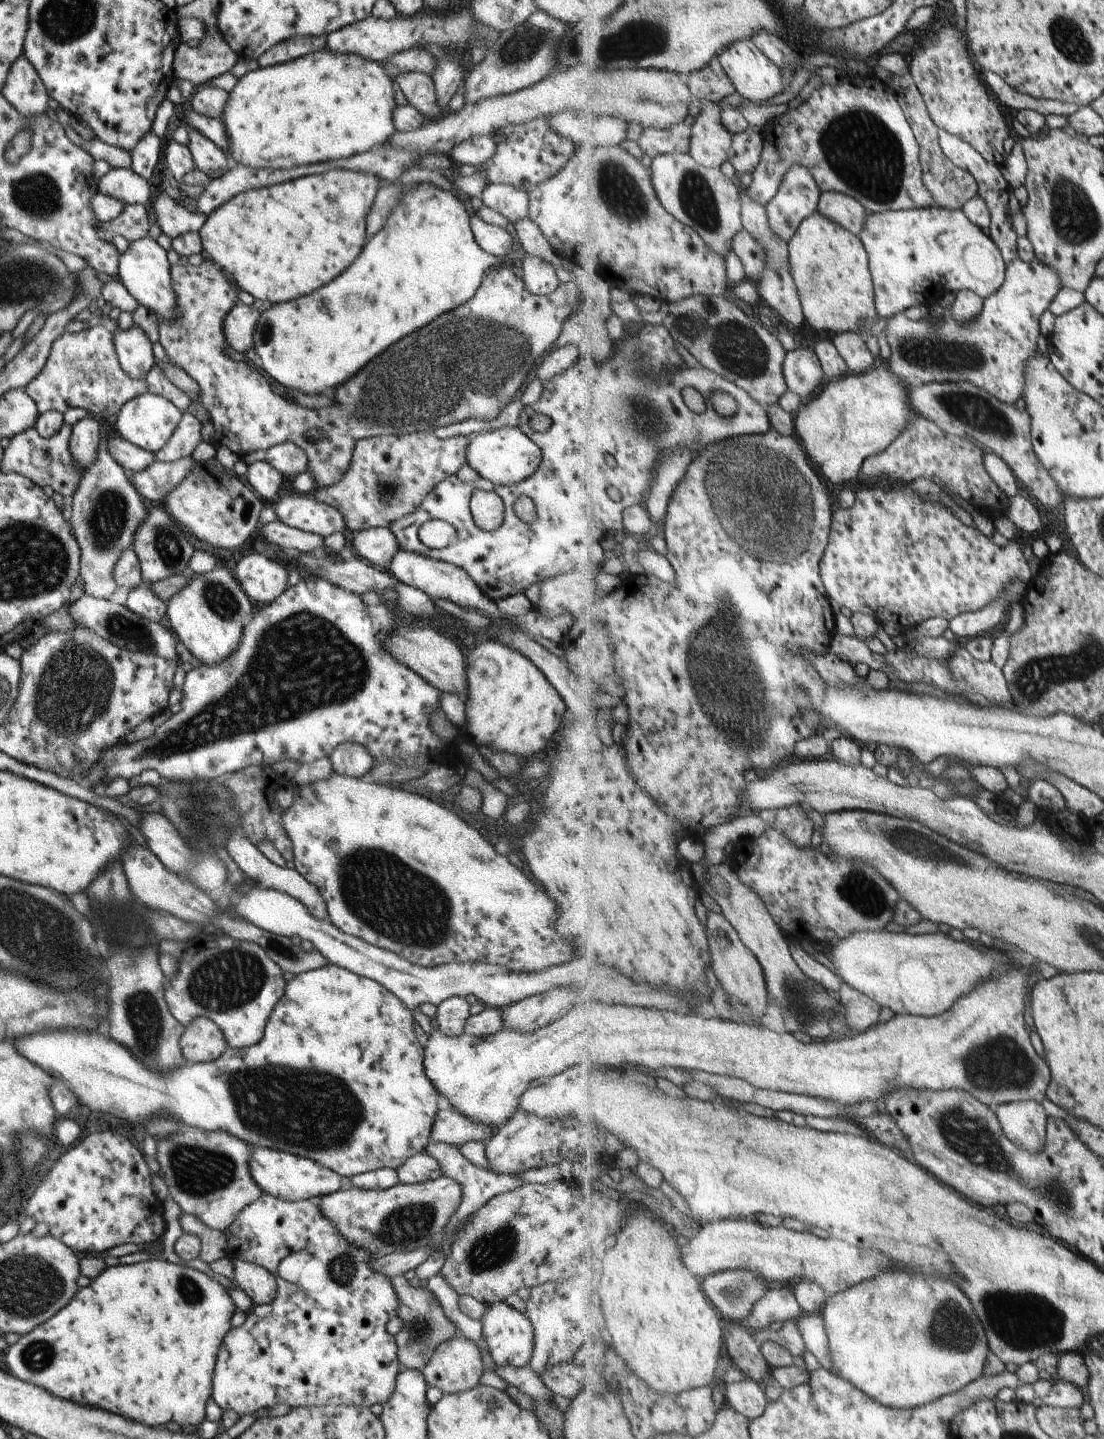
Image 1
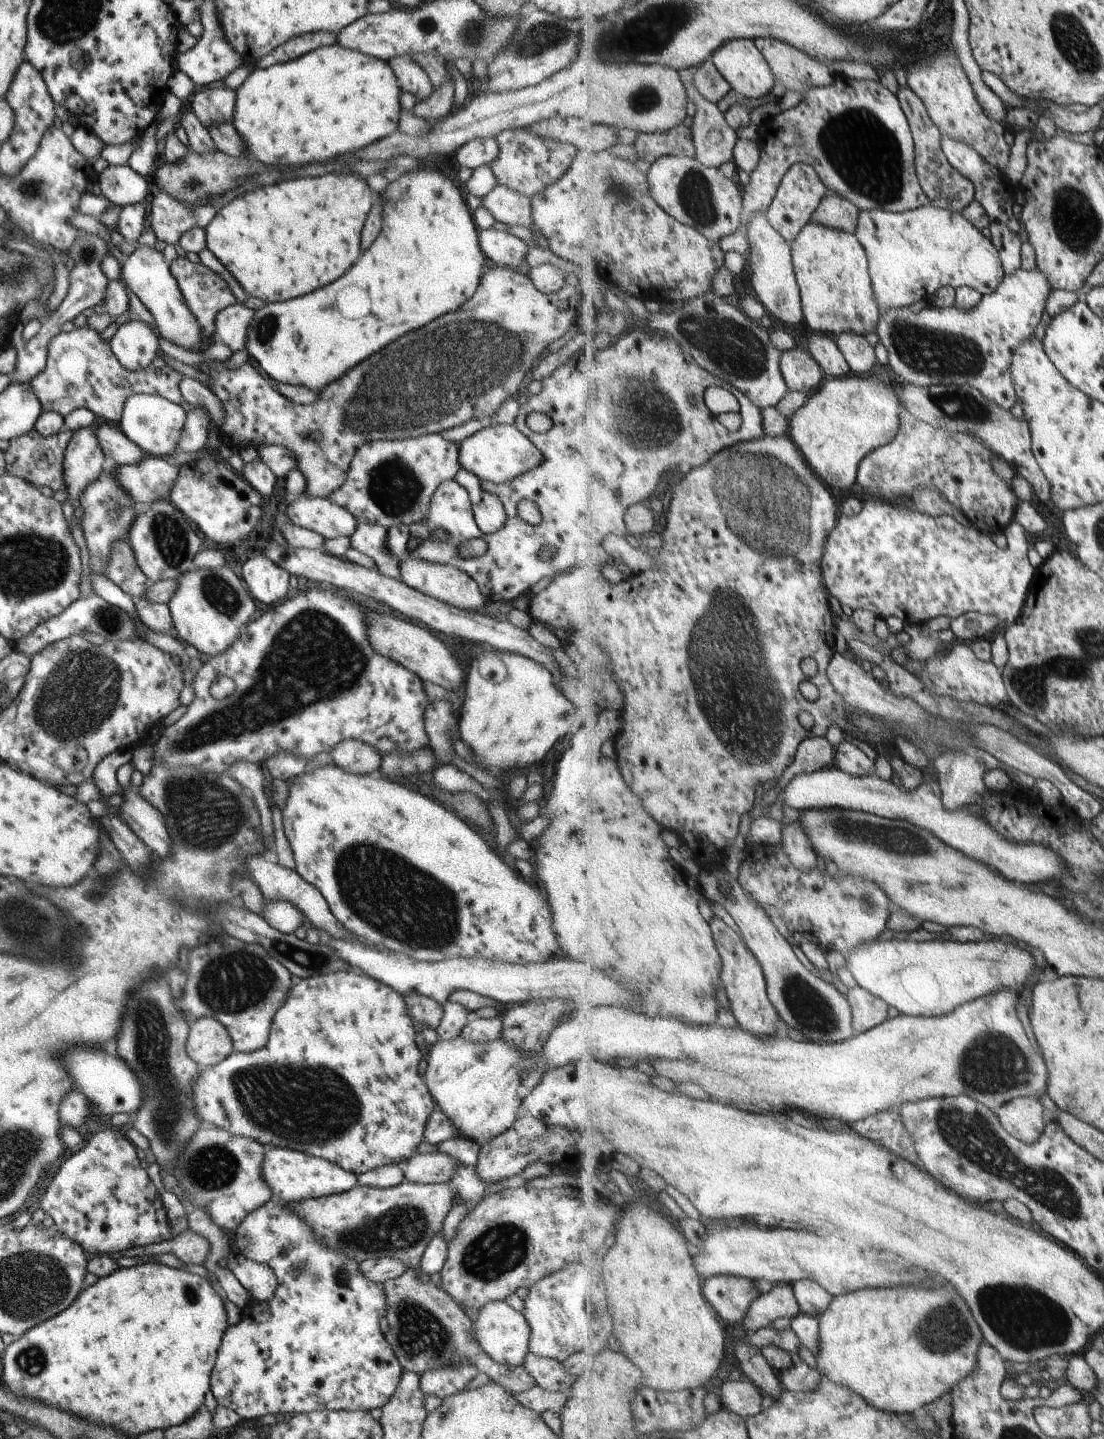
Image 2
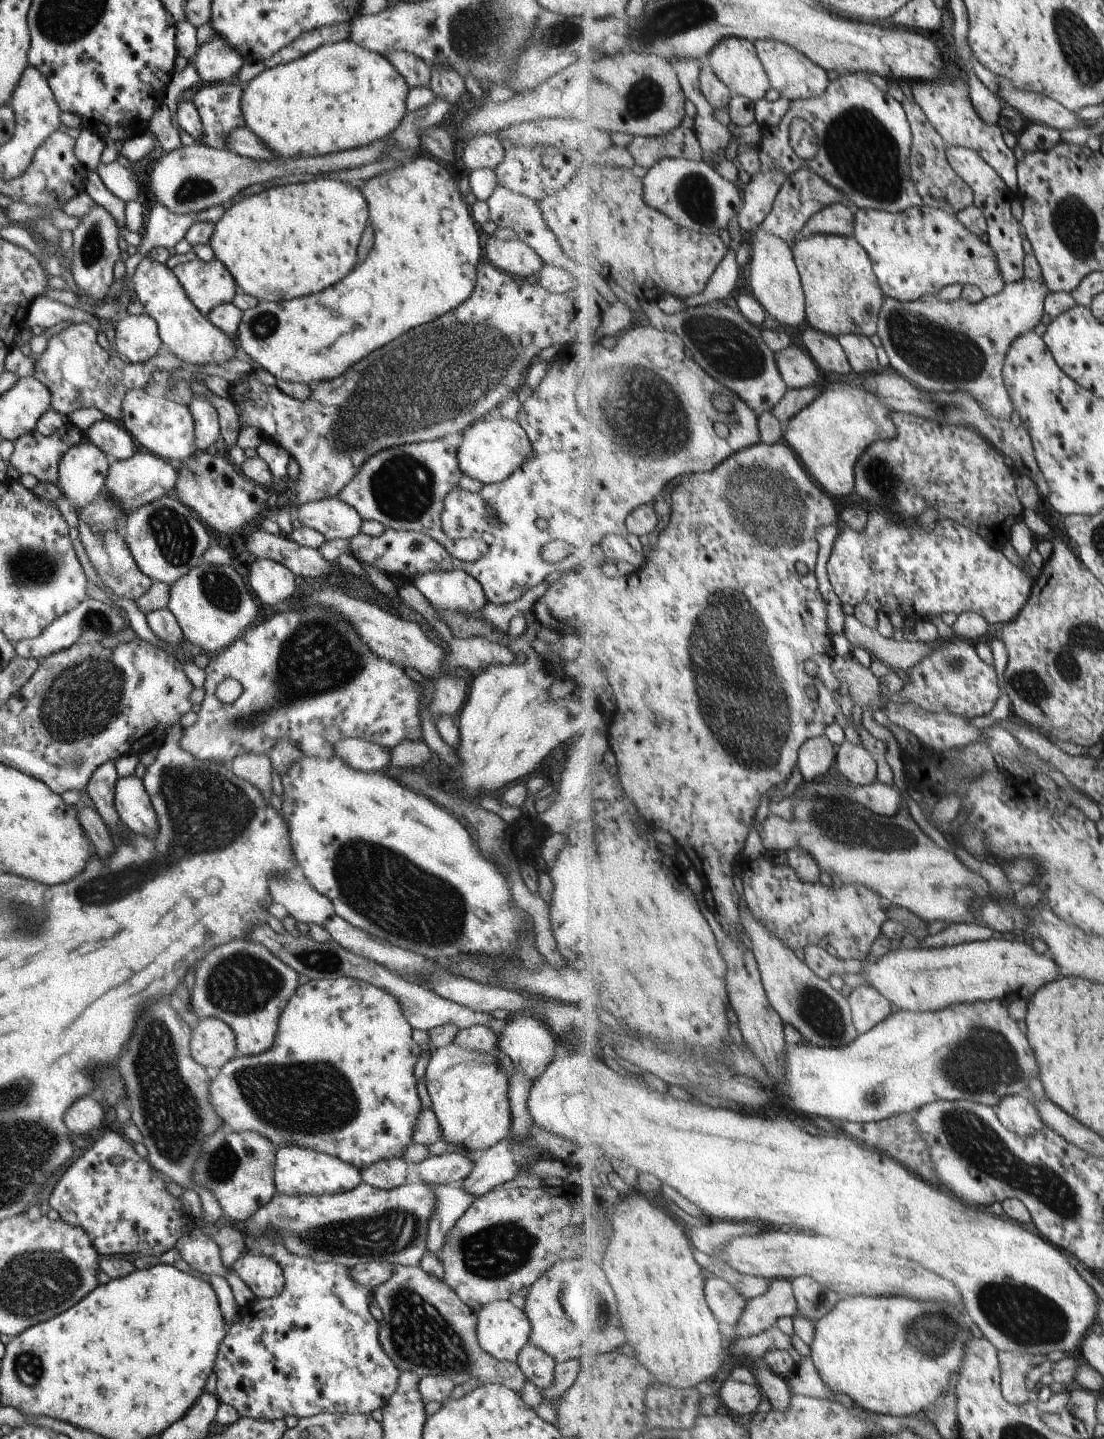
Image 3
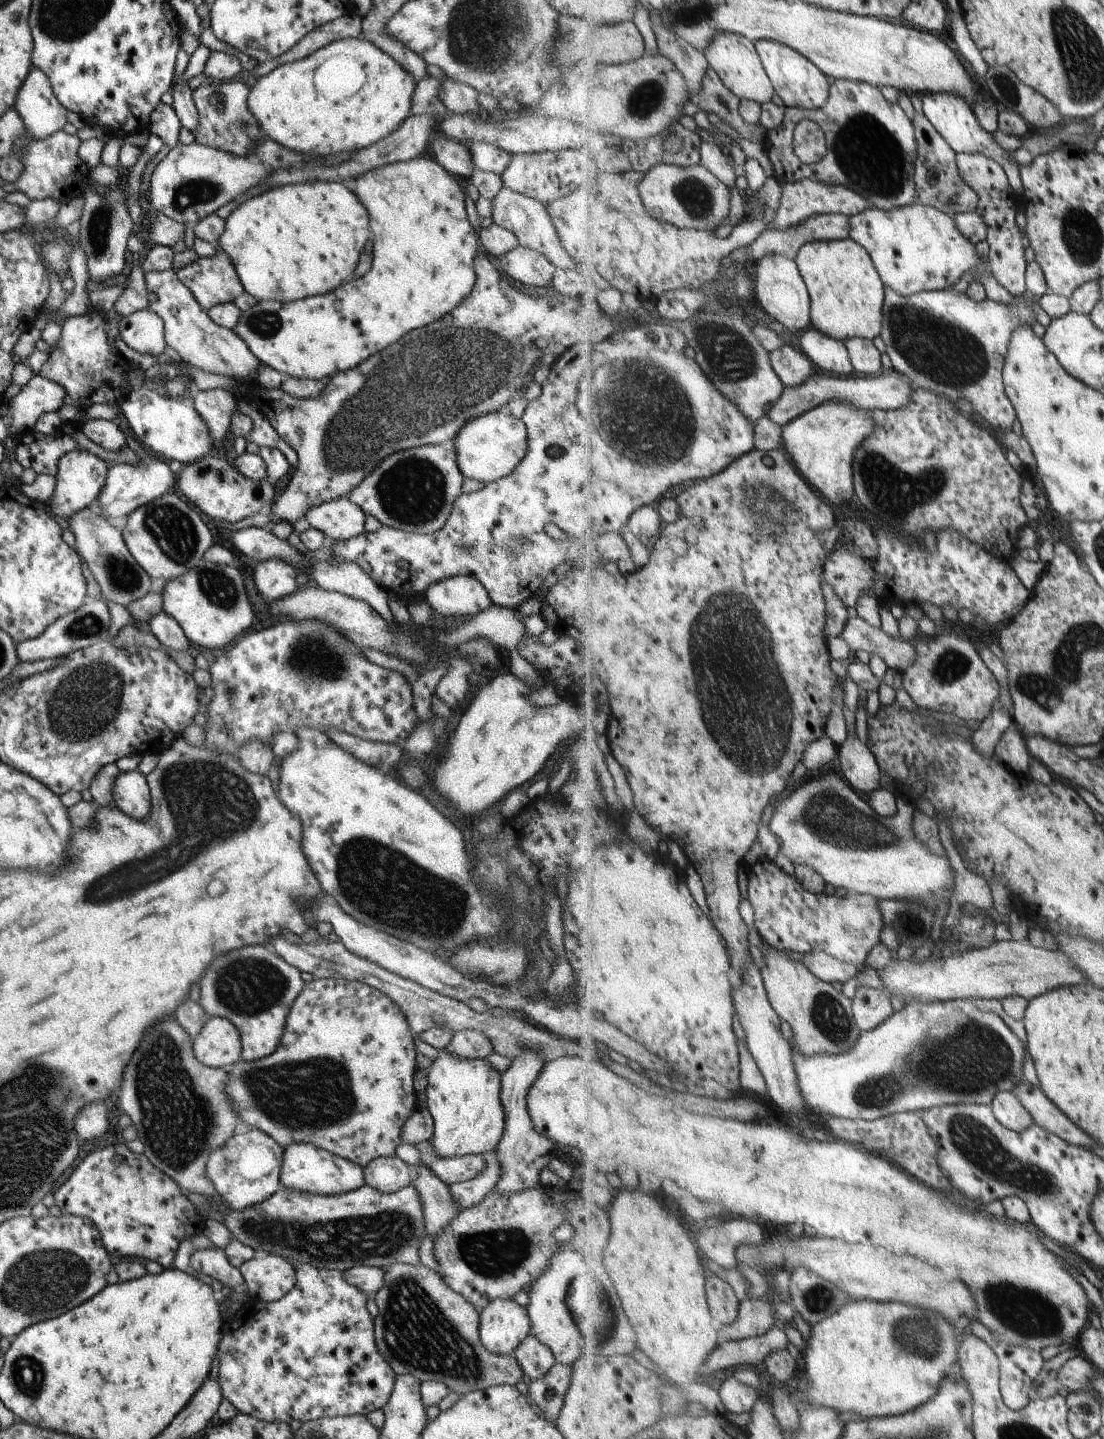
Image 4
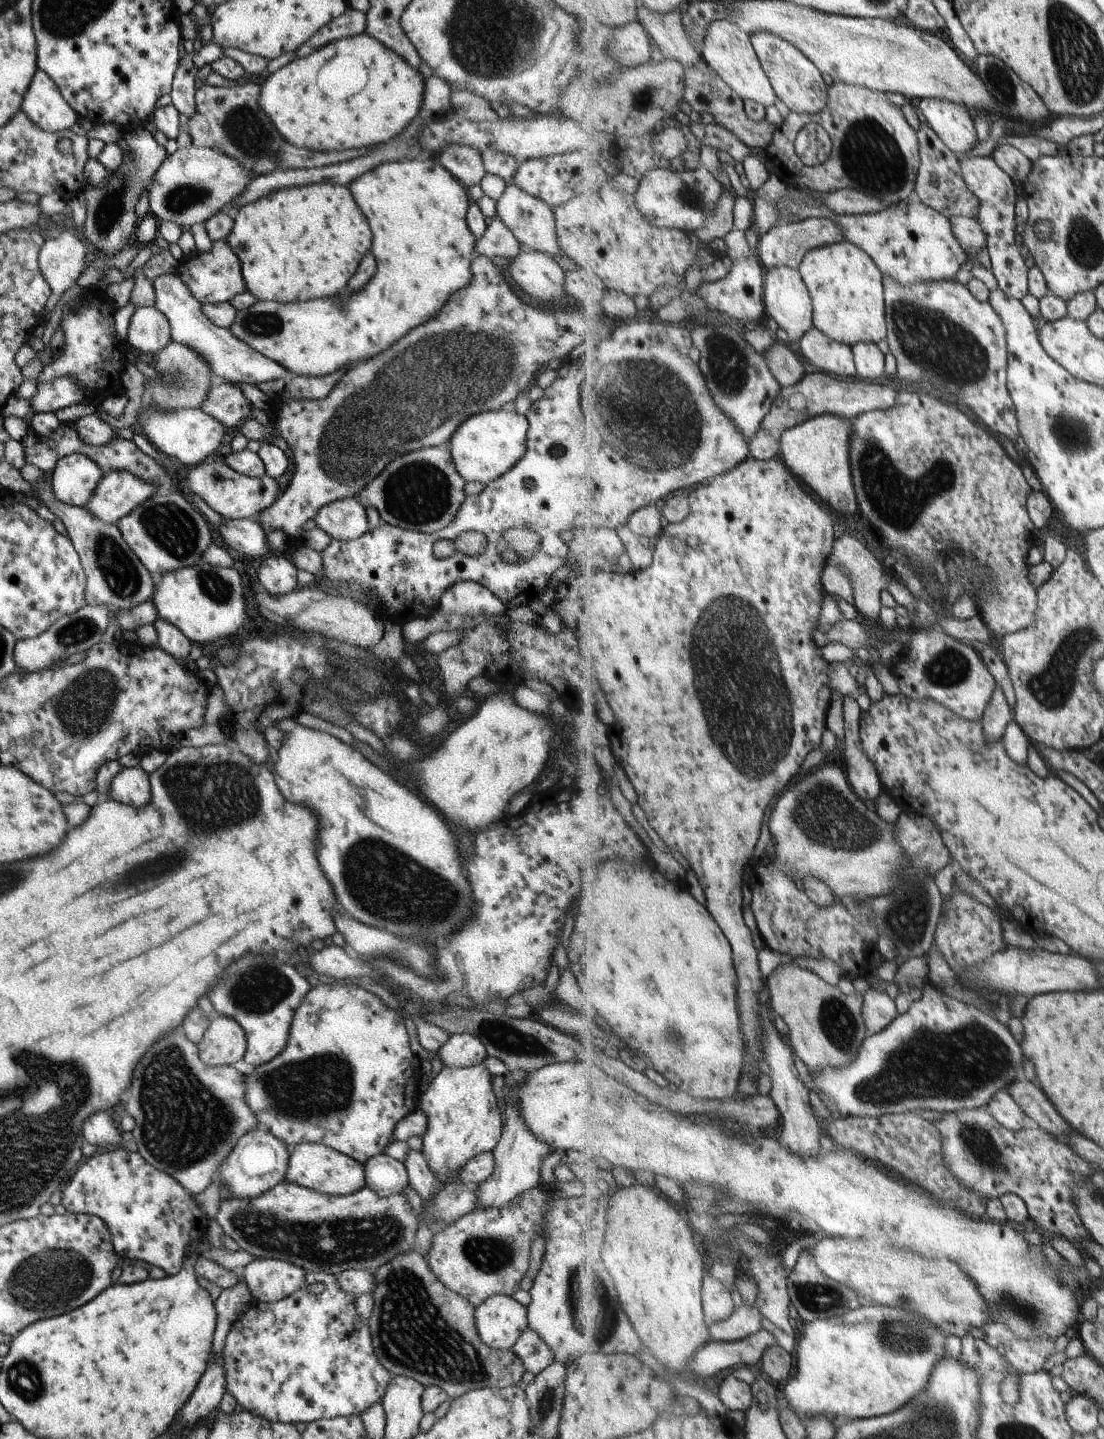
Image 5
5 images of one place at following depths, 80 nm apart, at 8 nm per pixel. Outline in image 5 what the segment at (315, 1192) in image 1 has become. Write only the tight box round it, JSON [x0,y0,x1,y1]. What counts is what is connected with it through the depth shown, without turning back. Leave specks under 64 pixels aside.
[284,1143,365,1195]

